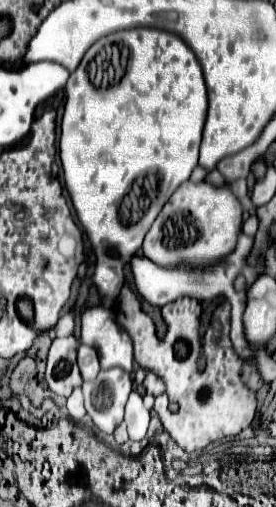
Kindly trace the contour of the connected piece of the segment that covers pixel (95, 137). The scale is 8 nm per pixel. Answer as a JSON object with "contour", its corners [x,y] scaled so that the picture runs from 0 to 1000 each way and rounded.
{"contour":[[[576,55],[409,63],[359,75],[308,103],[286,134],[243,162],[214,304],[264,410],[351,501],[402,501],[460,517],[511,489],[591,402],[685,355],[714,327],[750,217],[754,187],[728,130],[699,99],[627,63]]]}

